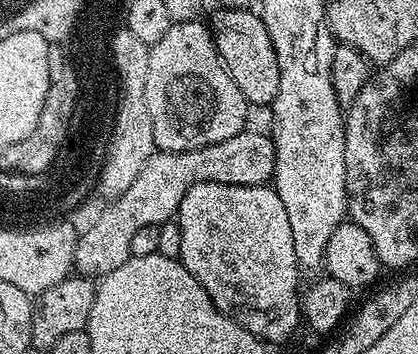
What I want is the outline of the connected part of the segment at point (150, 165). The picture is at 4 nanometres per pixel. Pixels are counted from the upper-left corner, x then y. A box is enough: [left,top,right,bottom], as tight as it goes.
[73,131,276,279]

